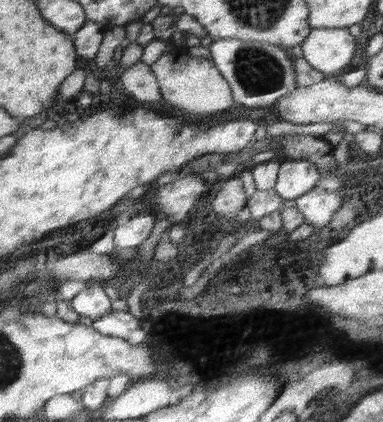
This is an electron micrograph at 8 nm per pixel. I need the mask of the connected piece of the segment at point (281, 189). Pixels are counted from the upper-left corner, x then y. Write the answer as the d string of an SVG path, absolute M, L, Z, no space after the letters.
M290 159L279 166L273 189L284 202L290 204L295 198L302 197L314 189L321 175L315 163Z

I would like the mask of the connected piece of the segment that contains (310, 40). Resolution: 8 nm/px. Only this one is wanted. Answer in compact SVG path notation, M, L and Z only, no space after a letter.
M312 28L300 45L303 57L326 77L336 75L340 68L348 66L356 52L356 38L347 28Z

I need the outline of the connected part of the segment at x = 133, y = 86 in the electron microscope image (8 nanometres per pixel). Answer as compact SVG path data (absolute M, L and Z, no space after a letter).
M143 60L126 69L121 80L130 94L142 102L157 104L164 98L153 65L146 64Z

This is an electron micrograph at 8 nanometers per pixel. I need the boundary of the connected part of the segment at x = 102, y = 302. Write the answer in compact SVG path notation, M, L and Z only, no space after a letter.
M101 283L86 285L71 303L76 312L94 321L114 311L112 297L108 296L106 287Z

